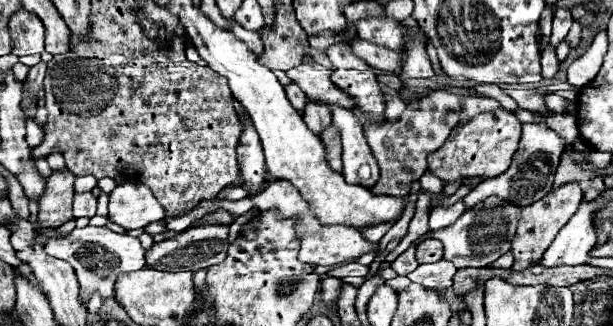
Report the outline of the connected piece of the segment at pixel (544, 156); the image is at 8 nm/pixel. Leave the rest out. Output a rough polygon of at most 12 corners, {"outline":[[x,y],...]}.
{"outline":[[523,124],[509,170],[465,198],[475,208],[499,196],[519,208],[553,188],[563,140]]}

